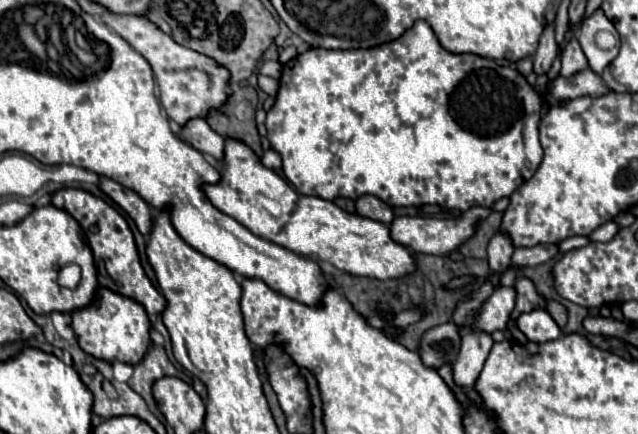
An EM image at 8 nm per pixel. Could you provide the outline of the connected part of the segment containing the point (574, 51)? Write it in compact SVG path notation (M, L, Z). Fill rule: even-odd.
M570 37L562 49L562 71L560 73L564 77L570 77L570 75L574 75L586 67L588 67L588 61L586 61L586 55L582 53L578 39Z

